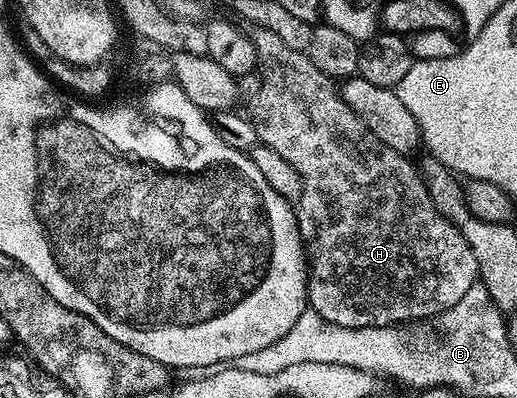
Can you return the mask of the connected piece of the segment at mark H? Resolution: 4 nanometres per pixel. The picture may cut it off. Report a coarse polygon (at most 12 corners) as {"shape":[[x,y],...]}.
{"shape":[[250,27],[248,119],[303,182],[308,307],[425,322],[478,283],[418,165]]}

